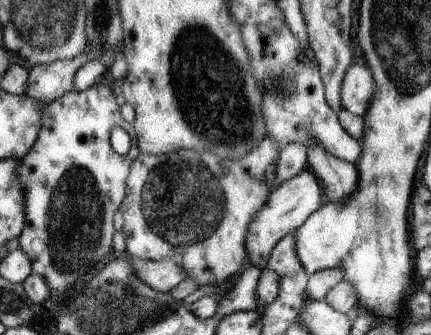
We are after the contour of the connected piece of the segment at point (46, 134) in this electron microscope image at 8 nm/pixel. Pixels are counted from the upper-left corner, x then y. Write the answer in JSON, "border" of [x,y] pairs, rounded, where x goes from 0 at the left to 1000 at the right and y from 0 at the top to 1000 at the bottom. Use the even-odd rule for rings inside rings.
{"border":[[[241,248],[218,251],[200,269],[158,275],[107,313],[104,370],[74,451],[42,490],[39,516],[63,555],[60,693],[44,707],[46,734],[74,776],[74,815],[88,818],[111,842],[116,866],[114,913],[153,872],[181,830],[227,791],[232,770],[260,746],[265,704],[265,639],[283,606],[292,531],[306,510],[311,478],[327,463],[318,430],[318,394],[297,370],[269,304],[269,287]],[[265,376],[288,385],[306,418],[302,454],[278,466],[260,445],[255,388]]]}

